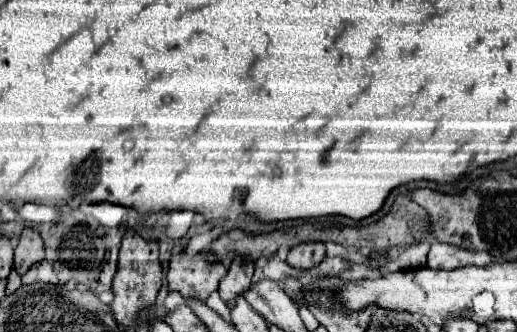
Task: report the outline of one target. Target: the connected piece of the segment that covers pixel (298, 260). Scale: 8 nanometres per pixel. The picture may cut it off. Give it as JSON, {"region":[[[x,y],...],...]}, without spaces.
{"region":[[[307,242],[307,244],[297,244],[293,250],[289,250],[287,264],[293,268],[301,270],[311,270],[319,266],[325,258],[325,244],[323,242]]]}

